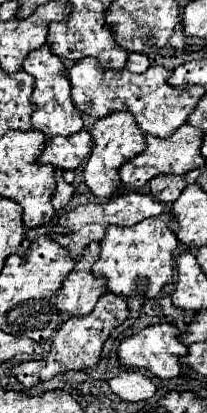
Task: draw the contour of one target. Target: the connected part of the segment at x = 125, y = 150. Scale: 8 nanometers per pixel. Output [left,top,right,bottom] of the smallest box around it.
[83,112,147,198]

